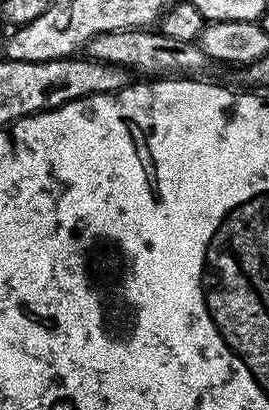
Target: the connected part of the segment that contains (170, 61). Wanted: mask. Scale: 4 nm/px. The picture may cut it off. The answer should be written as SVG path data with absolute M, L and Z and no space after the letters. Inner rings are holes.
M129 28L105 32L92 38L88 45L88 56L91 60L101 60L104 64L115 64L131 73L147 72L150 78L166 78L173 74L178 78L194 78L208 67L204 50L196 42L179 42L168 38L161 30Z

